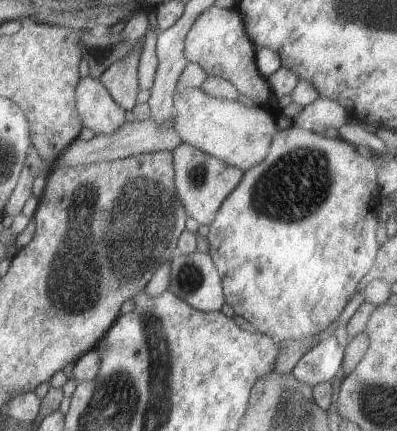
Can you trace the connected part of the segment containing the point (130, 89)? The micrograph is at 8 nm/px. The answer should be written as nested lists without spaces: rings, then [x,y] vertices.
[[[131,48],[123,60],[113,62],[100,76],[113,100],[127,111],[137,104],[137,94],[140,91],[137,82],[139,58],[139,52]]]

